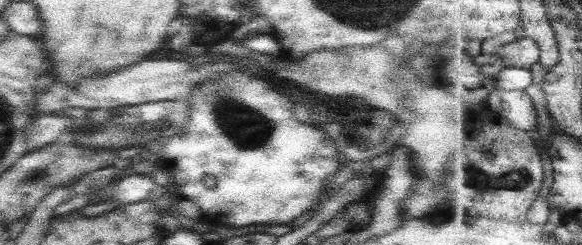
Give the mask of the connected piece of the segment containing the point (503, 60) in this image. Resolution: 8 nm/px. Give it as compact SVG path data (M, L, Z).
M518 36L514 41L503 45L496 55L498 56L490 62L492 67L530 69L534 63L539 63L541 49L534 38Z

